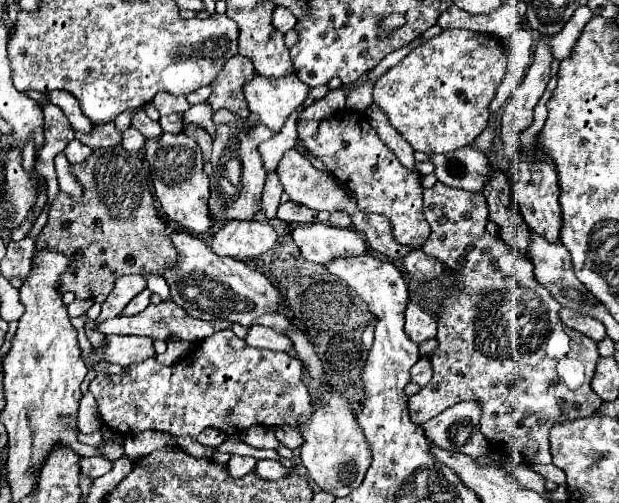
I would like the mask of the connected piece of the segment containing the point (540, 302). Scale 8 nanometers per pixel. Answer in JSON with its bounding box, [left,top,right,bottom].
[408,183,602,463]

